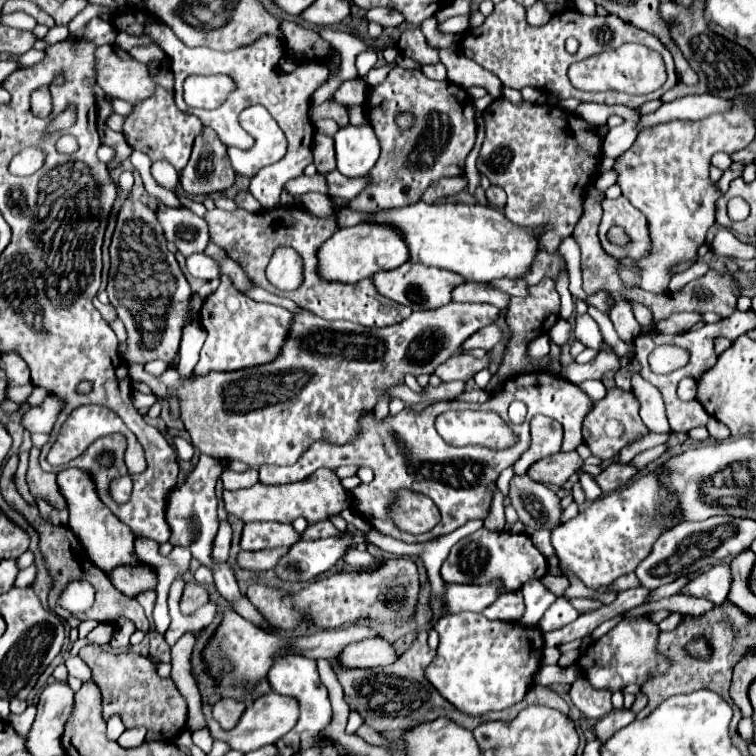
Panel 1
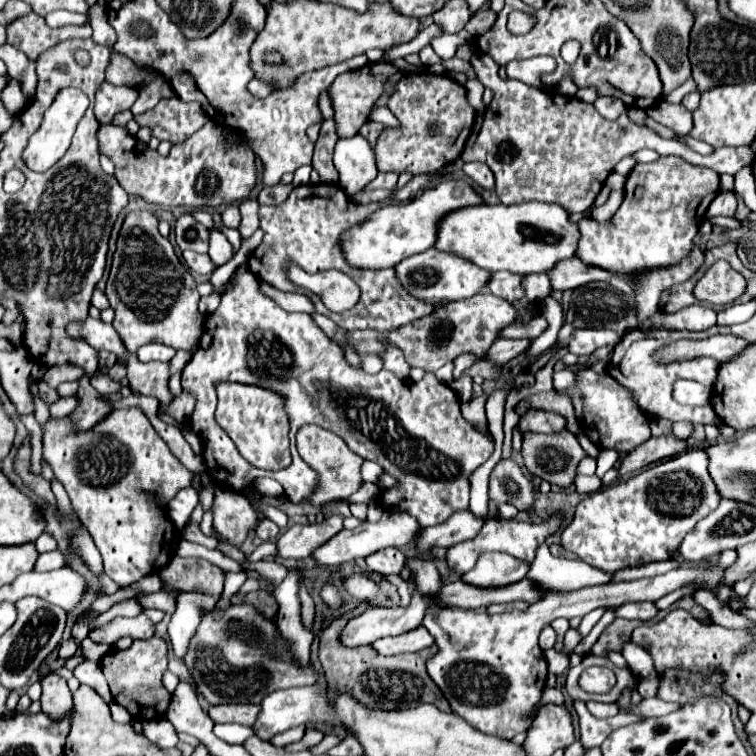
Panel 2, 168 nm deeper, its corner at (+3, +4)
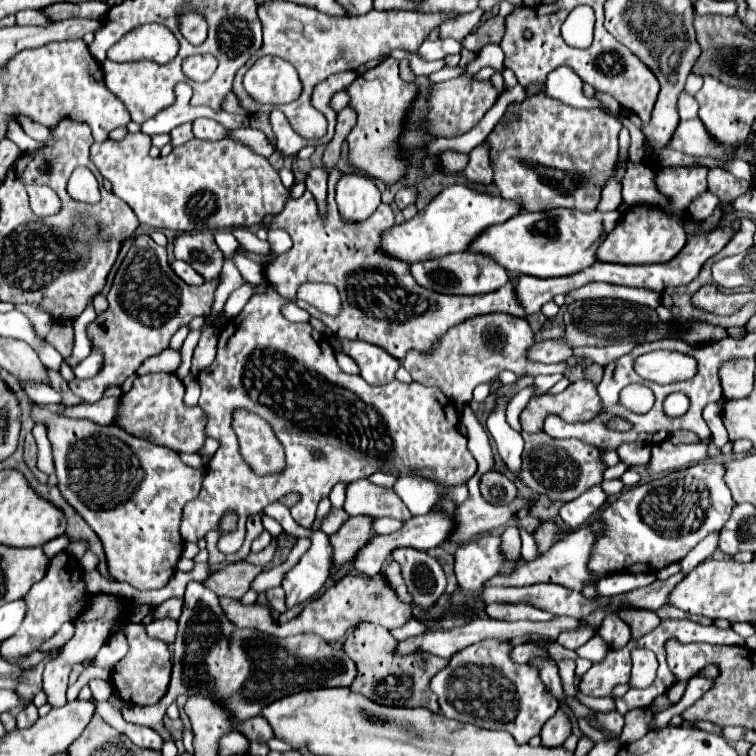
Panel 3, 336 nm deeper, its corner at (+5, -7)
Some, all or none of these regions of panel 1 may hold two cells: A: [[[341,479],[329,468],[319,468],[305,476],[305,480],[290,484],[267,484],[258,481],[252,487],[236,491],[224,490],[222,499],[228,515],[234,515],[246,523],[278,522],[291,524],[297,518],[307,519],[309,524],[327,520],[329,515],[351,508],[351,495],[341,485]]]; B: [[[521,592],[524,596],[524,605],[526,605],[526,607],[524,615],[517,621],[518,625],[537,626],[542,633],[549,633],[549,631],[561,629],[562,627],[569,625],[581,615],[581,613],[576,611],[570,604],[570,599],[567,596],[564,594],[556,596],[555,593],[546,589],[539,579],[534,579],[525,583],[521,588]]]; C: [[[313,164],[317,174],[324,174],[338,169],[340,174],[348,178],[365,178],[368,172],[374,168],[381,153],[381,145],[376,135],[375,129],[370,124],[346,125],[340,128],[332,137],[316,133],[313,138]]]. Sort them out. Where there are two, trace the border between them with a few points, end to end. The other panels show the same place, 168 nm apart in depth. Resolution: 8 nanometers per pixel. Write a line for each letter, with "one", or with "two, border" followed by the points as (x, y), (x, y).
A: one
B: two, border (557, 596), (543, 613), (537, 626)
C: two, border (333, 137), (334, 157), (337, 168)

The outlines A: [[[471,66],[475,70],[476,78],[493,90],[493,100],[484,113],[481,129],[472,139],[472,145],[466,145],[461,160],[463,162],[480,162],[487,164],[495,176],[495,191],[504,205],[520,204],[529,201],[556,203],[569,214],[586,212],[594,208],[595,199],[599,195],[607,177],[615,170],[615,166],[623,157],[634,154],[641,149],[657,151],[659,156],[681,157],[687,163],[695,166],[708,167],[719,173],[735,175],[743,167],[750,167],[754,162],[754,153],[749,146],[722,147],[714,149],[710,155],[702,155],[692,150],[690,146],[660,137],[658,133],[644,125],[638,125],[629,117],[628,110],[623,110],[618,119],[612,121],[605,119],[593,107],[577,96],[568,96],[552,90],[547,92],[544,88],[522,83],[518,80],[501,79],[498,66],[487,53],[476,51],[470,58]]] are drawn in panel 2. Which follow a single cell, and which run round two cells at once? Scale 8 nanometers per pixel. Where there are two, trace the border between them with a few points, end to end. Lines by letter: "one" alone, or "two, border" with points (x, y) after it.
A: one

